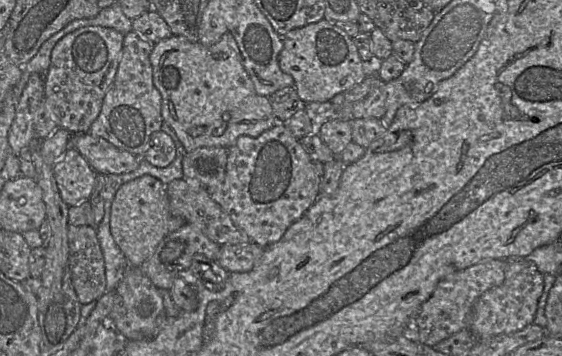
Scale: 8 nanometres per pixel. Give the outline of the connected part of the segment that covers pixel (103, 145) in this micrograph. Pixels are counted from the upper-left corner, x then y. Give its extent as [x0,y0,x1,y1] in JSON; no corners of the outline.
[70,133,140,174]

